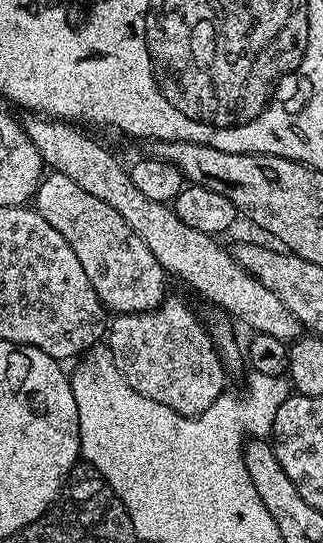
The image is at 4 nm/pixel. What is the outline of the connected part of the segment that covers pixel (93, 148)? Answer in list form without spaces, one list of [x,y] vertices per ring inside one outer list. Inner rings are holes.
[[[29,116],[26,118],[29,119],[24,119],[25,131],[31,144],[35,144],[35,148],[39,148],[44,165],[52,171],[74,180],[75,184],[79,184],[85,192],[90,192],[91,196],[95,196],[96,199],[103,200],[104,203],[115,208],[123,216],[128,226],[147,244],[147,248],[159,260],[166,273],[175,274],[181,278],[211,303],[221,306],[228,313],[226,315],[236,323],[240,324],[241,322],[247,326],[252,333],[275,336],[286,344],[292,343],[302,333],[303,327],[298,322],[297,317],[287,308],[287,304],[283,304],[283,300],[279,300],[279,296],[275,296],[275,292],[271,292],[271,288],[264,287],[259,280],[255,280],[250,273],[246,272],[234,260],[232,253],[218,243],[220,241],[214,235],[188,227],[187,224],[183,223],[183,220],[179,219],[170,205],[147,200],[143,196],[143,192],[136,188],[134,182],[130,180],[128,169],[124,165],[121,167],[120,160],[103,143],[96,142],[91,135],[81,131],[84,129],[78,128],[67,120],[54,120],[48,116]]]

